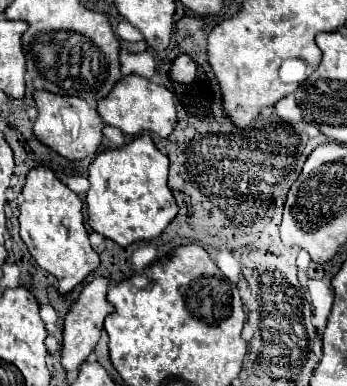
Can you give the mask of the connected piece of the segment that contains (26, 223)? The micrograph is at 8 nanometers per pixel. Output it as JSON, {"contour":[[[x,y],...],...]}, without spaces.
{"contour":[[[36,167],[28,173],[22,189],[24,203],[20,205],[20,237],[26,243],[36,263],[58,279],[58,293],[66,295],[82,283],[100,265],[98,253],[90,247],[88,231],[82,217],[82,201],[70,191],[48,167]]]}

